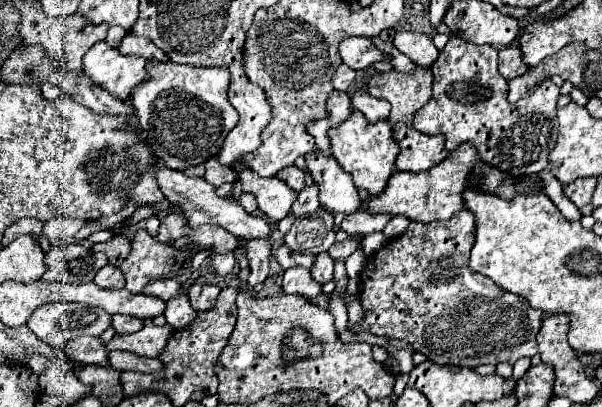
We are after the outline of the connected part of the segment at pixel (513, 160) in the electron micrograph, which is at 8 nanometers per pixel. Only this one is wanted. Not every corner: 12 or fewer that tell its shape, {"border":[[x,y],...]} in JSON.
{"border":[[450,36],[414,128],[512,176],[548,166],[560,88],[516,104],[498,52]]}

